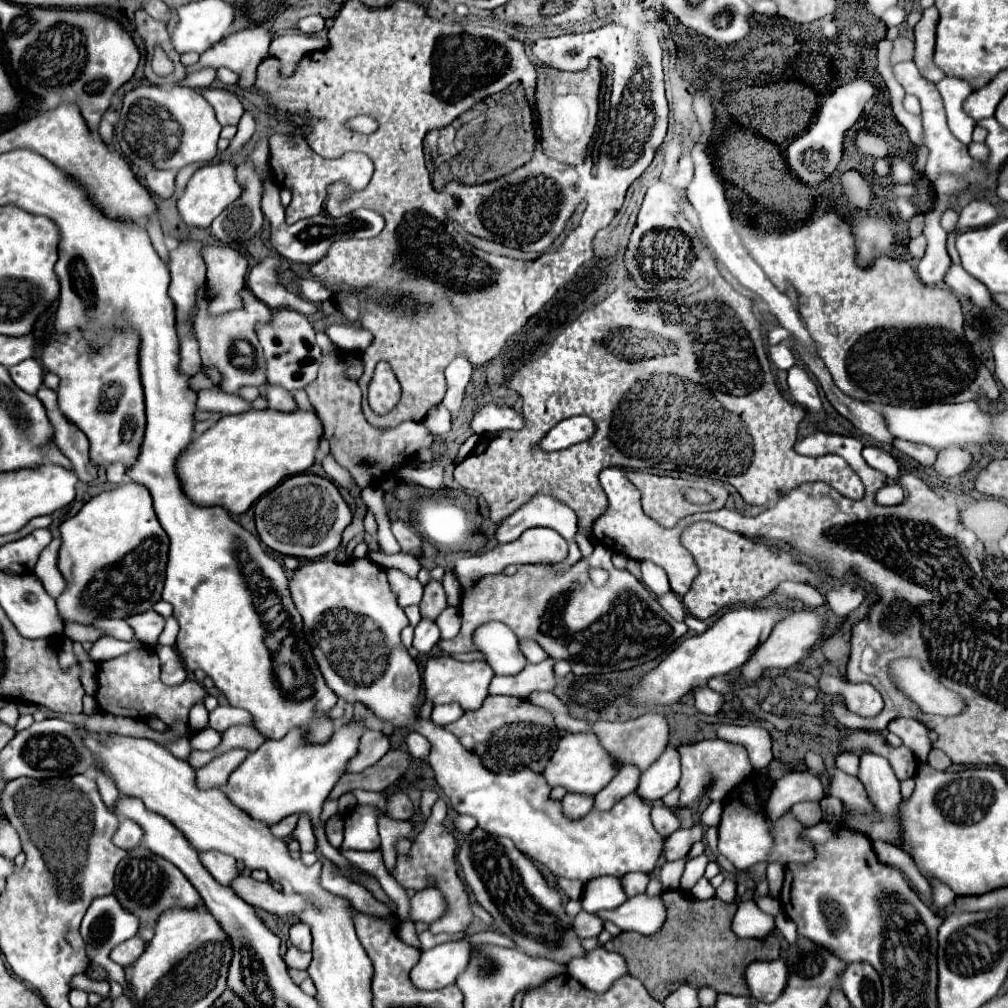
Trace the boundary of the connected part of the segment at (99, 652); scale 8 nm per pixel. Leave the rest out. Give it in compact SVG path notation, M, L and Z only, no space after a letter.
M100 637L94 647L88 651L90 657L96 661L96 663L102 663L102 661L108 661L108 659L114 659L118 655L124 655L128 653L130 649L134 649L136 643L130 641L118 641L118 639L112 639L112 637Z

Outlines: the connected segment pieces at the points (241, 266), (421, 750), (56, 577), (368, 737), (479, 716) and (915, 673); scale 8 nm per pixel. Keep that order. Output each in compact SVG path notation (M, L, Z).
M206 247L204 259L208 265L206 285L210 289L210 313L226 313L230 309L242 307L242 299L238 297L244 287L244 275L248 271L248 263L244 255L240 255L232 247Z
M412 731L412 733L408 735L406 743L408 743L408 751L410 751L412 757L416 757L416 759L426 759L426 757L430 755L430 741L428 741L424 735Z
M53 538L50 544L40 554L38 565L34 569L36 577L42 581L48 595L56 601L58 593L64 593L66 579L62 579L62 573L58 570L58 551L61 545L60 538Z
M366 729L364 737L362 737L362 745L360 745L360 751L358 755L354 757L354 761L350 761L348 765L348 771L350 773L360 773L364 771L366 767L372 767L374 763L378 763L388 751L390 751L390 737L380 733L380 731L372 731L372 729Z
M488 695L480 709L466 711L456 723L450 723L446 729L454 733L462 741L462 745L466 745L466 749L478 753L484 765L488 769L494 769L496 773L516 773L522 769L534 769L538 773L544 771L560 739L554 717L548 709L508 695Z
M900 657L890 663L890 677L896 687L924 713L952 717L966 709L964 699L932 677L916 657Z

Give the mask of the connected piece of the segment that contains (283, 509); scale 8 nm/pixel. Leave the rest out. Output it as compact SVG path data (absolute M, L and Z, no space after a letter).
M312 473L292 475L284 479L276 489L266 493L256 503L256 529L270 549L300 559L316 559L336 551L342 543L342 533L352 521L352 511L342 499L338 487Z

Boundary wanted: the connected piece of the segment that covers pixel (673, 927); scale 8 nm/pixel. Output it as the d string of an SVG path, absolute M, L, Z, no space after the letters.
M664 891L662 901L666 905L666 921L654 935L624 931L604 945L608 951L616 951L626 957L630 975L640 979L648 993L658 1001L664 1001L682 983L712 987L718 993L748 995L744 985L748 963L780 957L780 939L774 933L768 933L764 939L740 939L734 935L730 929L736 913L734 903L724 903L718 897L700 901L682 891Z

